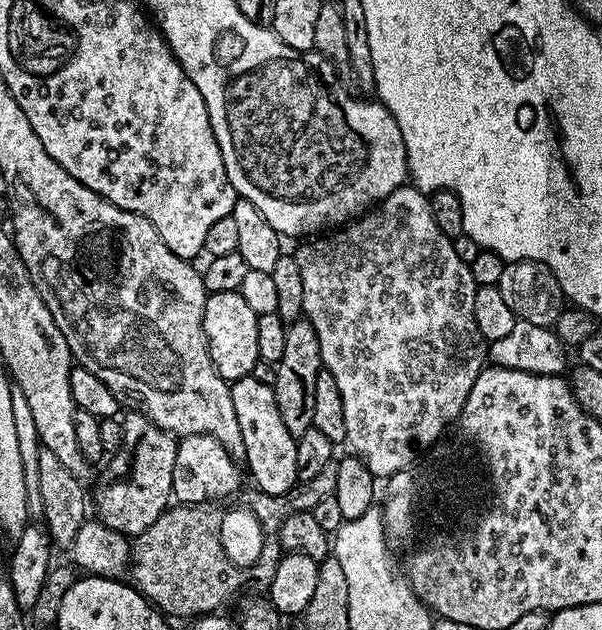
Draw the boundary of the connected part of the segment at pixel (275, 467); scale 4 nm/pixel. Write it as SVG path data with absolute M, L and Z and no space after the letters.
M251 374L233 381L230 384L232 394L232 407L236 410L236 422L240 422L240 434L244 434L246 447L245 467L250 467L250 476L258 483L262 492L270 496L282 496L293 484L299 483L297 474L297 439L285 428L284 421L280 418L280 410L276 410L276 398L273 387L262 380L257 380L257 375Z

